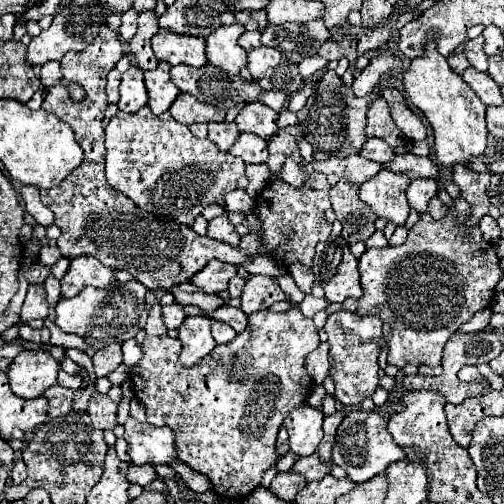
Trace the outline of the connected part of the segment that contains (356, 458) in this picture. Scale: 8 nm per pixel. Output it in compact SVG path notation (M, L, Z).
M351 410L337 428L337 438L333 444L333 462L343 466L347 478L353 482L365 482L377 474L383 474L391 462L403 458L405 458L403 448L393 442L387 430L387 418L379 412Z

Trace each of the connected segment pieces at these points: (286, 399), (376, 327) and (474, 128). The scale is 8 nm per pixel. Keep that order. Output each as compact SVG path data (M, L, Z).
M291 306L285 312L261 310L251 314L243 336L245 334L249 334L245 344L235 340L231 344L215 346L215 350L193 368L181 366L181 342L177 338L167 334L147 336L143 340L145 356L131 370L135 396L147 408L147 422L153 426L169 426L175 432L179 458L193 470L205 474L211 480L215 492L227 500L239 500L255 490L263 472L279 458L275 450L277 432L283 418L295 406L301 406L313 388L305 370L305 358L319 346L317 330L313 328L311 320L303 316L299 306Z
M339 310L335 314L331 314L325 322L325 332L329 336L329 362L331 362L331 376L335 382L335 398L345 404L345 406L359 406L359 402L367 396L371 396L375 392L375 388L379 386L379 364L377 358L381 354L381 318L377 316L357 316L357 314L349 314L345 310Z
M429 36L429 46L425 46L425 54L421 58L411 60L411 66L405 72L403 82L405 94L425 114L425 118L433 128L435 140L433 152L439 166L451 170L455 164L467 166L469 160L483 156L487 148L487 126L485 126L487 106L463 82L463 78L449 68L447 58L437 52L433 36Z

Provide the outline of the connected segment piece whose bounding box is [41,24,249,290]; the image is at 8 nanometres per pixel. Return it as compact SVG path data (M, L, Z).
M101 24L97 38L81 52L69 52L61 60L61 72L65 80L77 82L85 88L87 98L83 102L73 102L65 86L47 88L43 110L55 114L67 122L77 138L77 144L83 148L83 162L77 166L59 186L41 190L41 202L55 214L55 224L61 228L59 250L65 258L73 260L77 256L93 256L105 266L115 270L127 270L133 274L145 288L173 288L179 282L187 282L213 258L239 266L249 260L245 252L233 248L225 242L211 240L209 236L199 236L191 226L155 218L151 212L143 212L129 200L125 194L113 190L105 180L105 146L103 146L103 112L107 108L105 82L109 70L123 56L123 46L117 34Z

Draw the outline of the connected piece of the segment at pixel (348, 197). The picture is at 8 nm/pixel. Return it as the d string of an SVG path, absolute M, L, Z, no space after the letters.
M341 180L329 192L335 216L343 224L341 236L347 242L351 238L355 238L355 242L367 240L375 232L373 222L377 220L377 216L371 212L371 208L365 202L359 200L357 192L359 192L359 186L347 180Z

